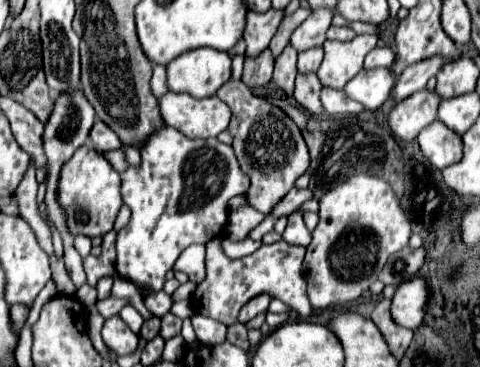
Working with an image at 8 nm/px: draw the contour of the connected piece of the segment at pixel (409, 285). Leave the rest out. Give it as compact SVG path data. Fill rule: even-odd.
M414 276L406 282L402 282L396 288L396 294L392 298L392 318L400 326L408 326L416 330L416 326L422 324L426 308L428 308L428 284L424 278Z

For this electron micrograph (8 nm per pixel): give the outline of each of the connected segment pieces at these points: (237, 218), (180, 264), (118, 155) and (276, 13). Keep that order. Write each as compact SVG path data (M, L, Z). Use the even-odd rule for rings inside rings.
M244 204L230 214L230 220L226 224L226 238L232 242L246 240L250 230L254 230L262 220L264 220L264 214L254 210L250 204Z
M188 246L188 250L184 250L184 254L180 254L180 258L174 264L174 272L184 272L188 274L190 282L198 284L204 278L204 246Z
M118 148L118 150L112 150L112 152L104 154L104 156L108 156L108 162L112 164L112 168L114 168L118 174L122 174L122 172L126 172L126 170L128 170L126 154L124 154L124 150L122 150L122 148Z
M248 10L246 12L246 28L244 28L244 40L246 40L246 58L256 58L256 54L262 54L272 36L276 34L278 30L278 24L282 20L282 10L268 10L264 14L258 14L258 12L252 12Z

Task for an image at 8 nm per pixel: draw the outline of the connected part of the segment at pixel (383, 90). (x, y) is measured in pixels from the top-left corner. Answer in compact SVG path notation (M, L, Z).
M388 68L360 70L346 86L344 94L356 102L360 102L368 110L380 108L388 98L396 78L388 74Z

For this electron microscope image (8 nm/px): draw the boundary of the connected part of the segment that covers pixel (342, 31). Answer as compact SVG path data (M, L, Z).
M330 26L330 30L328 30L328 40L352 40L356 34L354 34L354 30L352 28L348 28L348 26L342 26L342 28L334 28L334 26Z

